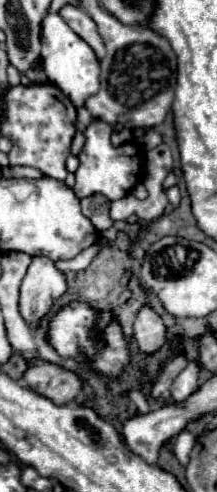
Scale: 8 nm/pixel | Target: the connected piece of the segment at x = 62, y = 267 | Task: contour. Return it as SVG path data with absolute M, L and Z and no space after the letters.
M91 245L89 249L85 249L85 251L79 253L77 257L73 257L71 261L57 261L55 267L57 267L61 273L67 273L67 271L81 271L81 269L85 269L85 267L91 263L91 259L97 255L99 249L101 249L99 245Z

